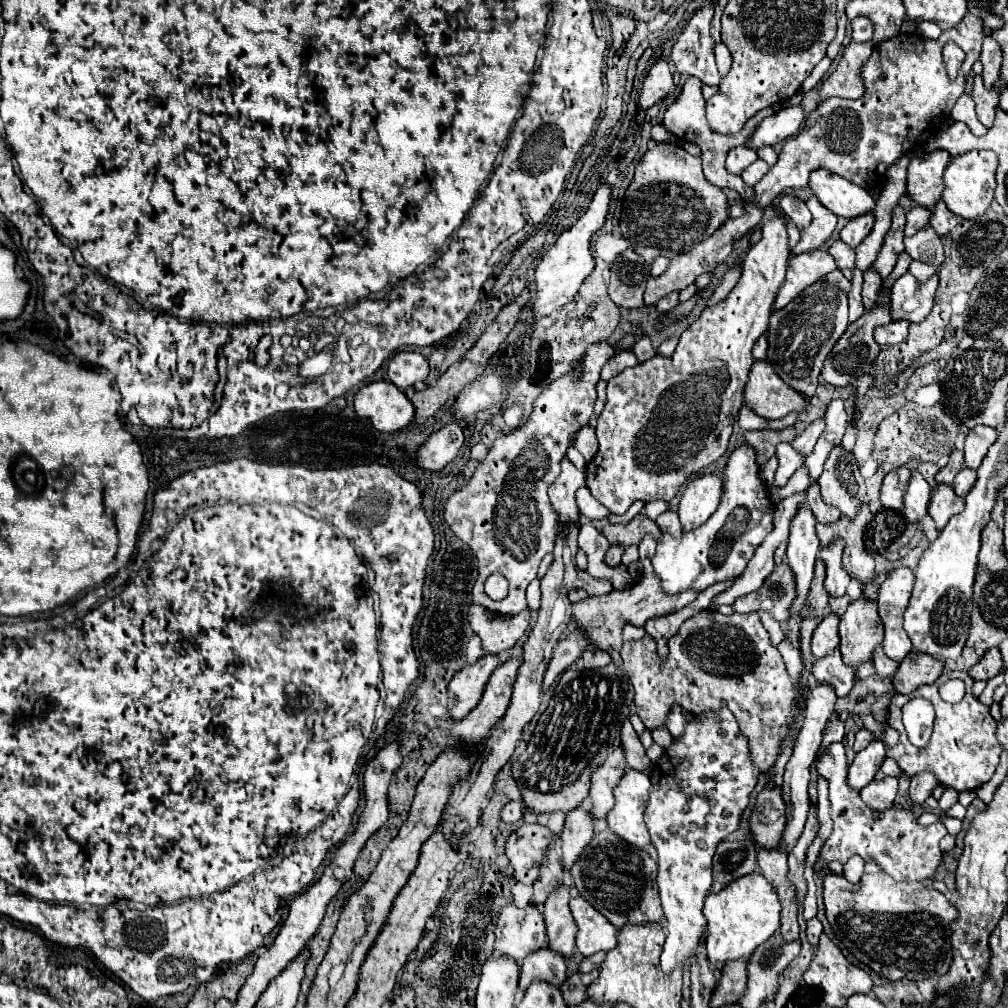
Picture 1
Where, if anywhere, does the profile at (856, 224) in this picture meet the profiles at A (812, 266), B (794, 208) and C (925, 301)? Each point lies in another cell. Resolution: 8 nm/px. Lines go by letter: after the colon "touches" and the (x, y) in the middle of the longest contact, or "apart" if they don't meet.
A: apart
B: apart
C: apart

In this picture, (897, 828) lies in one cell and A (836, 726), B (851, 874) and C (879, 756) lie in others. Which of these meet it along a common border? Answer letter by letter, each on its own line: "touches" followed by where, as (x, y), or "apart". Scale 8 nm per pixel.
A: touches (829, 746)
B: touches (854, 856)
C: touches (848, 783)

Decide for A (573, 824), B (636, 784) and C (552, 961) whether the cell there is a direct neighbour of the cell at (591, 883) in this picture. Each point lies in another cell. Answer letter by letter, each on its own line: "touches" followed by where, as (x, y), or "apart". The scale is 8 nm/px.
A: touches (582, 851)
B: touches (622, 840)
C: apart

